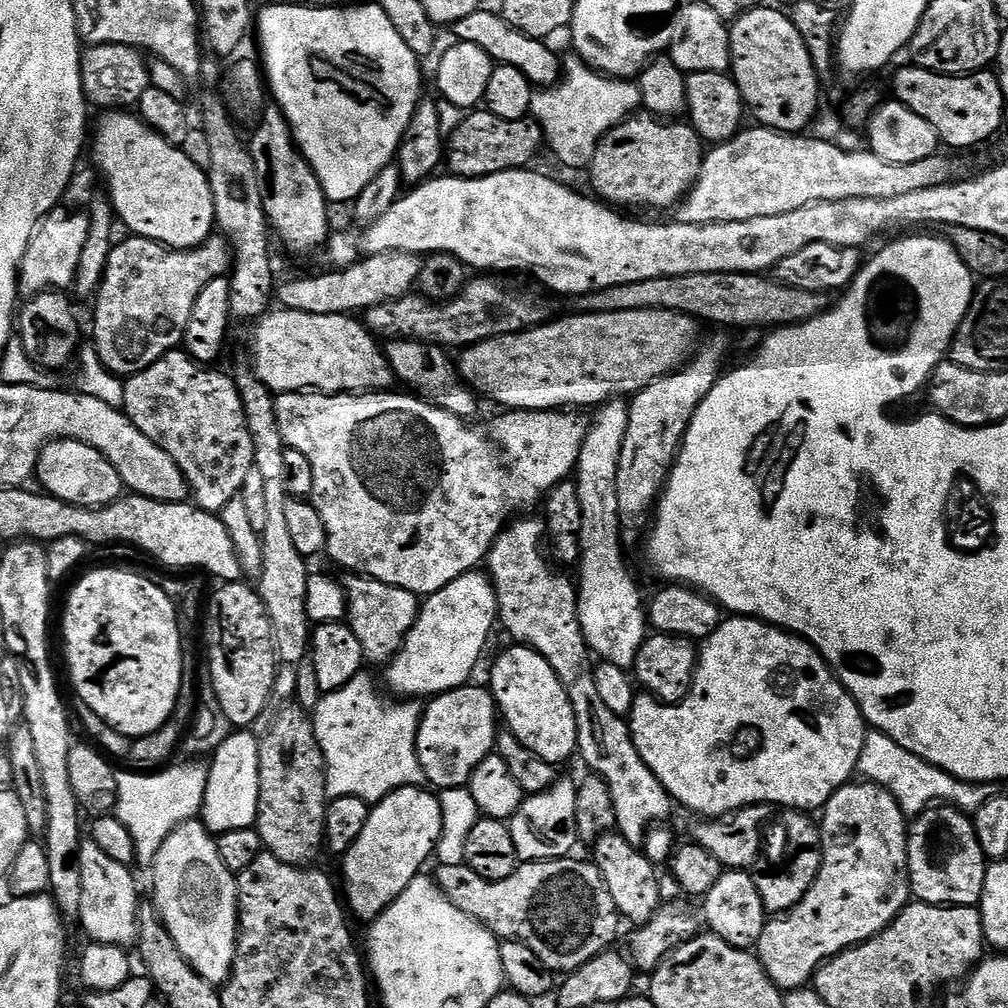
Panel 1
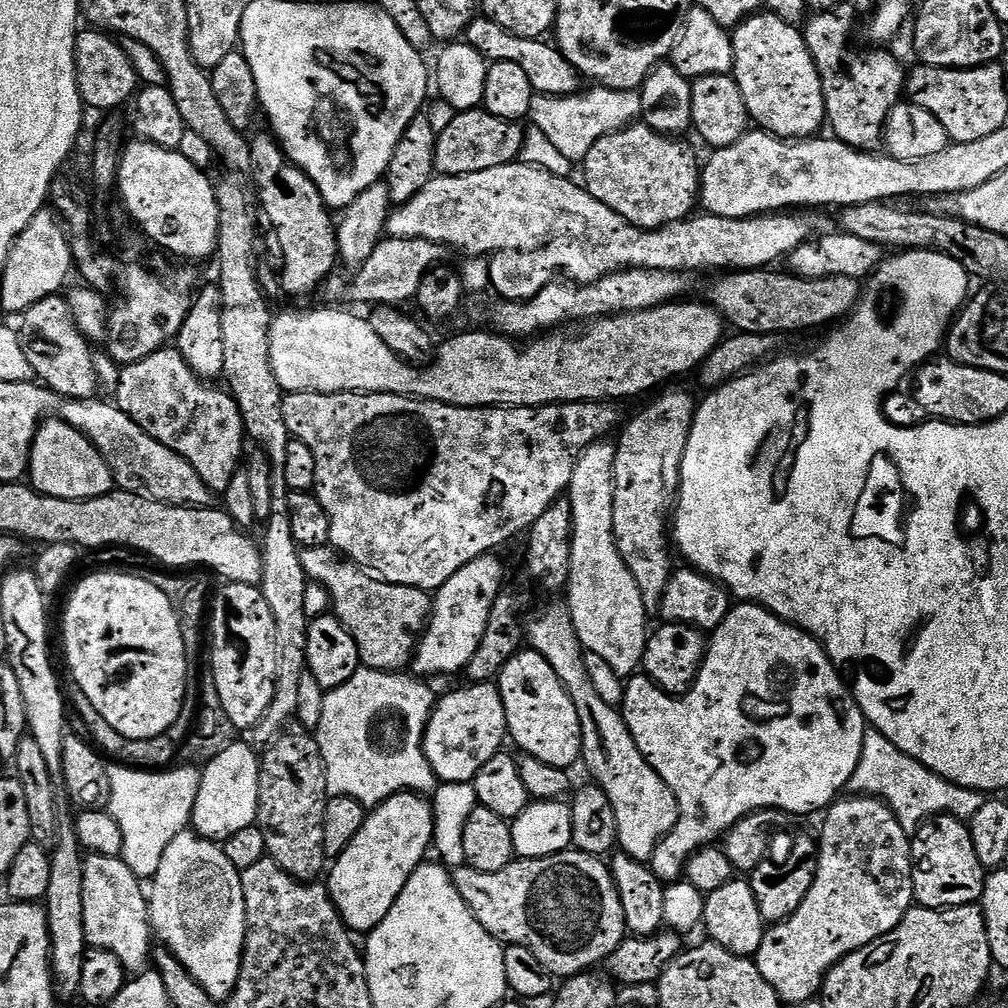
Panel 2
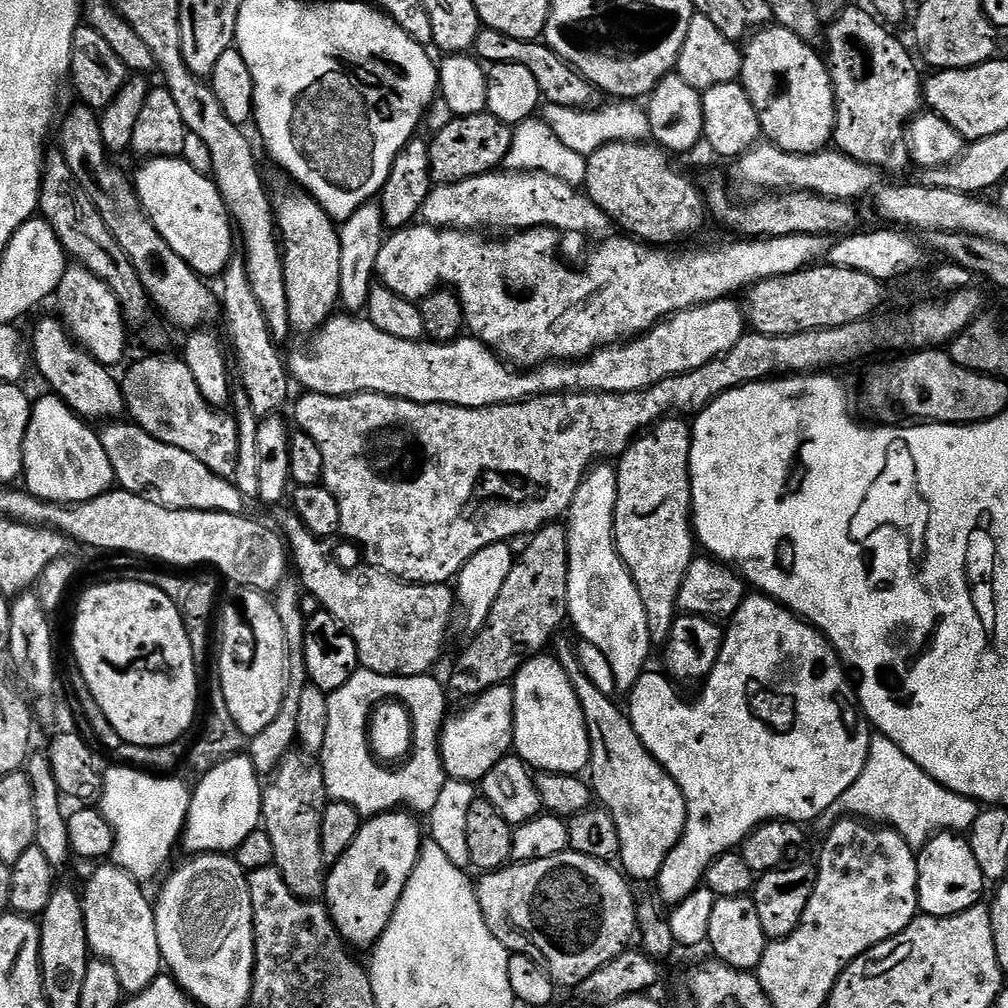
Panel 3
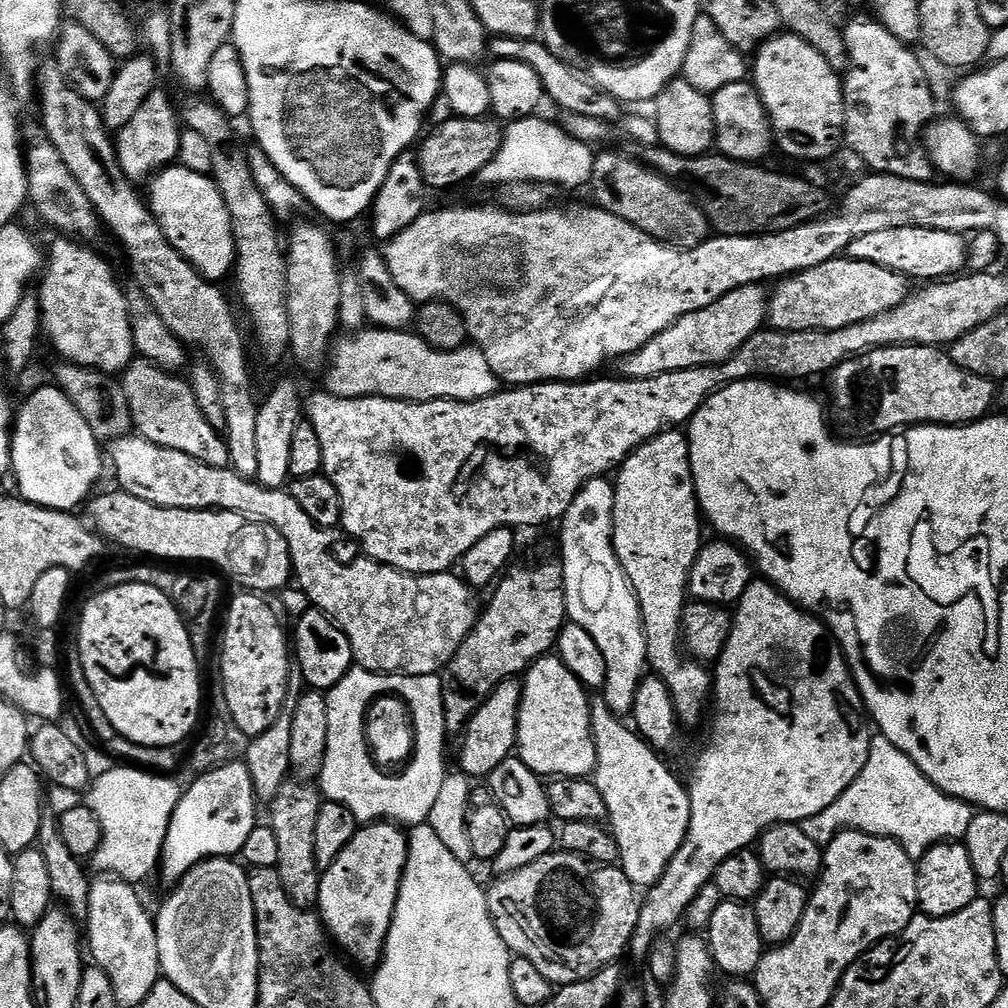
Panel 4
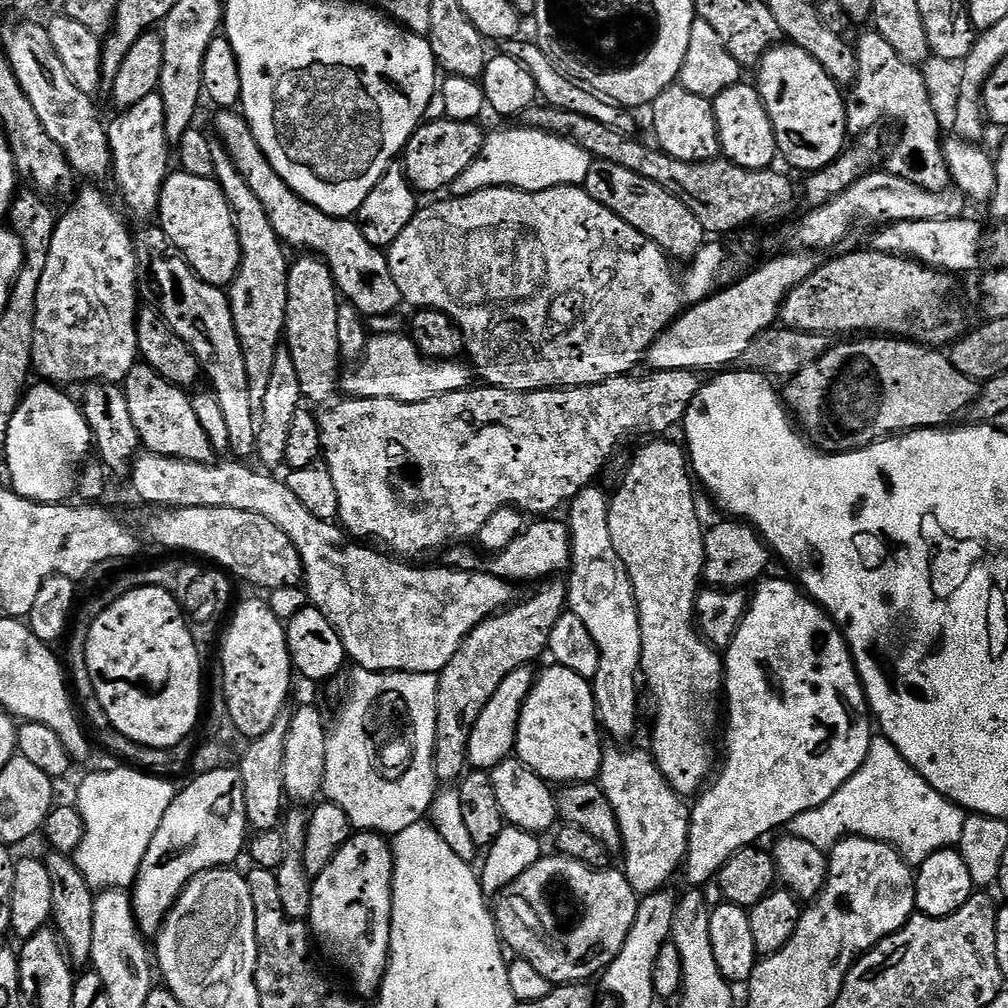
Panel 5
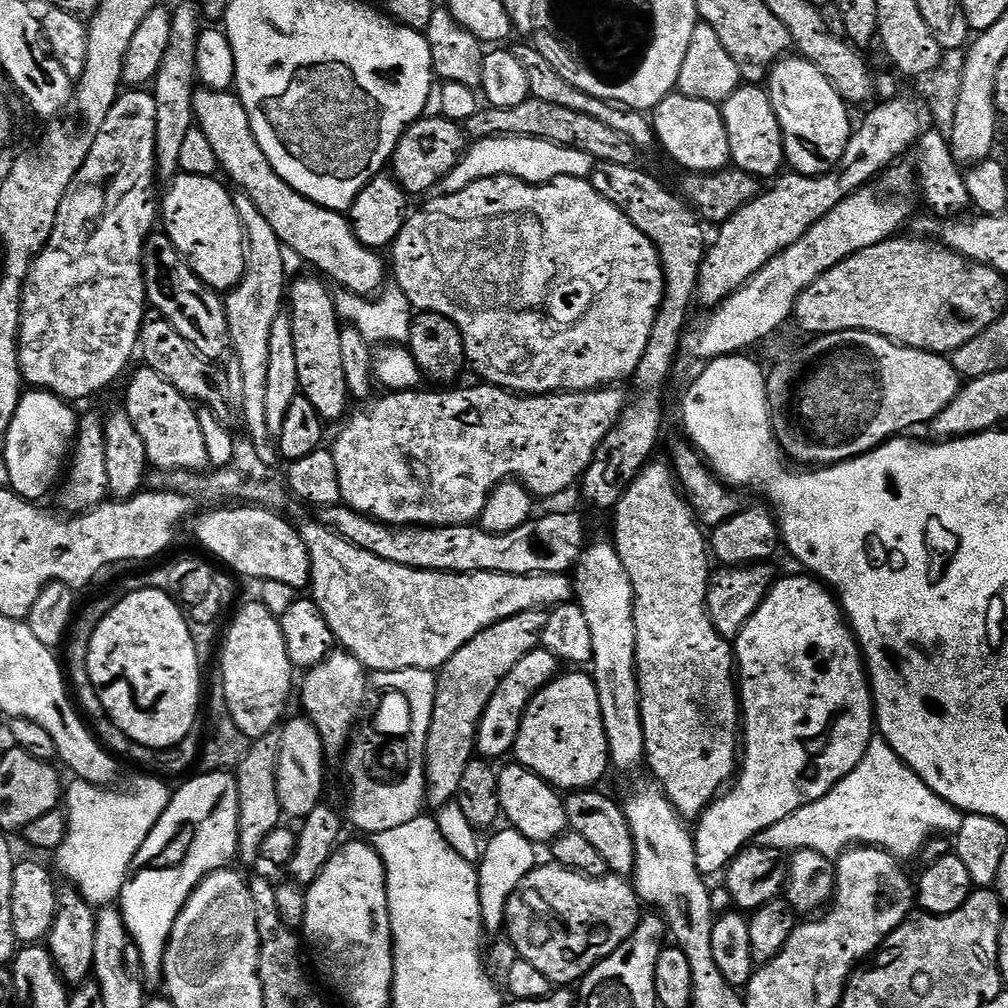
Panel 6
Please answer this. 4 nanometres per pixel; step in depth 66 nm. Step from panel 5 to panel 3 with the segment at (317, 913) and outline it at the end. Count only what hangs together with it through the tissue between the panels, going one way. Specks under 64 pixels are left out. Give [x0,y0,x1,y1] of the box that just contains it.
[323,810,422,949]

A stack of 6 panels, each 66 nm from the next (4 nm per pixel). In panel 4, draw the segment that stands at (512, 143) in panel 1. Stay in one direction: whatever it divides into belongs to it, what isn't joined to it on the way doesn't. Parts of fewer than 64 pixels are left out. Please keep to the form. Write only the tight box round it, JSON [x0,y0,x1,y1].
[416,119,502,189]

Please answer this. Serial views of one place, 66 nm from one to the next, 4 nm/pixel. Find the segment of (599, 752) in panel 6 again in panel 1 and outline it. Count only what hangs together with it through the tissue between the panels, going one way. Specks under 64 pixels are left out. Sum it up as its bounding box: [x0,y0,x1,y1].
[490,646,577,766]

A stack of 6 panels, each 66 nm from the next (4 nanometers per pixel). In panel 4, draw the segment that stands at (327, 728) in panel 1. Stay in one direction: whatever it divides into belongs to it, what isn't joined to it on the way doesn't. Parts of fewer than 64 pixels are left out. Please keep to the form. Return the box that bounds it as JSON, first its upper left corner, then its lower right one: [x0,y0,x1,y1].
[318,666,450,826]

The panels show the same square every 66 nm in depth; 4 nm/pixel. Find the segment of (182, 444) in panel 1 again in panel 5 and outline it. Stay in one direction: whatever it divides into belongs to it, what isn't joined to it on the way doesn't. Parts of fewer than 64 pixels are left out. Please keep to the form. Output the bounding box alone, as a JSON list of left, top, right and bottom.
[124,362,218,464]

